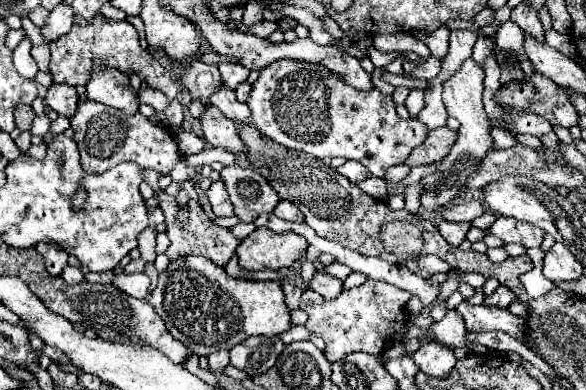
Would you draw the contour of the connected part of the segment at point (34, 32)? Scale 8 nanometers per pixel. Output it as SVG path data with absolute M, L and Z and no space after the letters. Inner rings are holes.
M25 16L25 18L21 18L23 20L23 30L25 30L25 34L33 40L33 44L45 44L45 40L43 40L43 36L41 36L41 30Z

